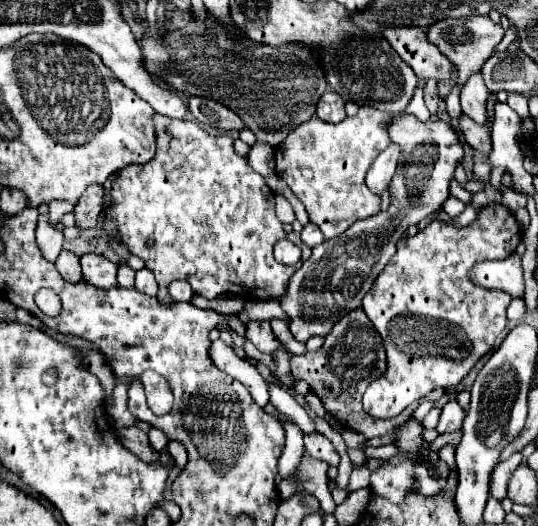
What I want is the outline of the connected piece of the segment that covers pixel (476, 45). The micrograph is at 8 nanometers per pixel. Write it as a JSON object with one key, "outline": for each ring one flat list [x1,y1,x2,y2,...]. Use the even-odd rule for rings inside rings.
{"outline":[[472,16,472,18,446,18,430,26,428,30,430,42,434,42,444,56,456,64,458,68,458,78,456,82,466,80,470,72,478,72,482,64,492,56,496,44,504,38,504,28,500,24,494,24,488,16]]}

